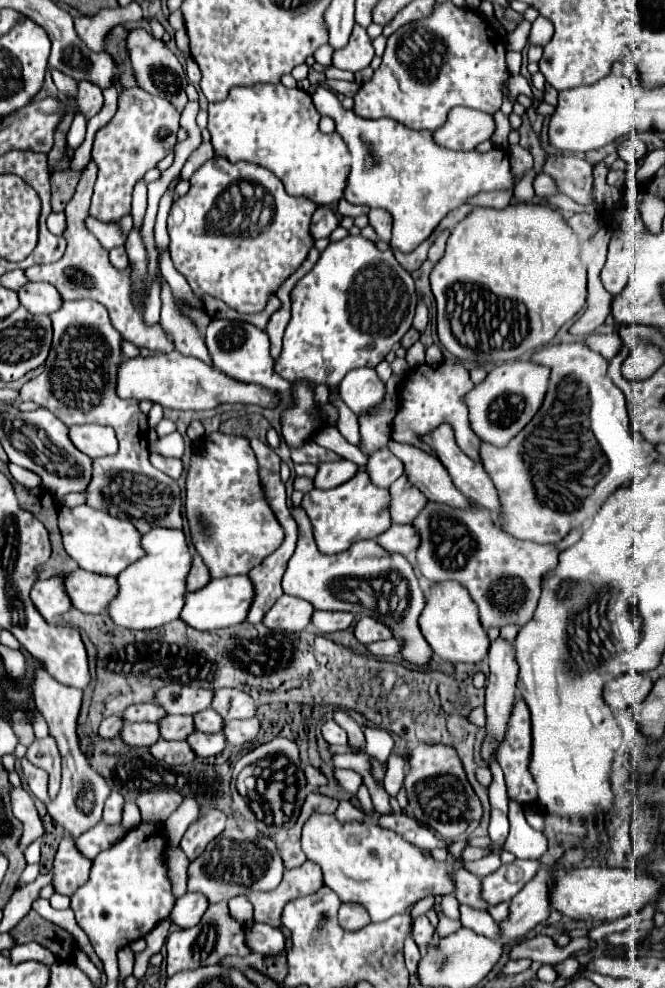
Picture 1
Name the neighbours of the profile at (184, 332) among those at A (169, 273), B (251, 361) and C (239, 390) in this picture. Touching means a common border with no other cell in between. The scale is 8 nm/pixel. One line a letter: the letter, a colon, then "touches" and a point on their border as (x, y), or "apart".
A: touches (170, 289)
B: touches (207, 349)
C: touches (194, 357)

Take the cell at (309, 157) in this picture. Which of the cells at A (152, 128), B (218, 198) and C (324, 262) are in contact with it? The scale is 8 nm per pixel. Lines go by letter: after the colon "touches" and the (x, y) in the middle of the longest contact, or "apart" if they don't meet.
A: apart
B: touches (273, 174)
C: apart

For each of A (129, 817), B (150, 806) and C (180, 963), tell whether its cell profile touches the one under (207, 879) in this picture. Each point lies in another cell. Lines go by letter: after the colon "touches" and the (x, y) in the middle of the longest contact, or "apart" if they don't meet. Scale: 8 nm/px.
A: apart
B: apart
C: touches (219, 902)

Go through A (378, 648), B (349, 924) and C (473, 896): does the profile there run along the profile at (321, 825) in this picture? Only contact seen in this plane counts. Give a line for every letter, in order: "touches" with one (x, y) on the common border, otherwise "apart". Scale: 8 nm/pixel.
A: apart
B: touches (361, 906)
C: touches (455, 882)

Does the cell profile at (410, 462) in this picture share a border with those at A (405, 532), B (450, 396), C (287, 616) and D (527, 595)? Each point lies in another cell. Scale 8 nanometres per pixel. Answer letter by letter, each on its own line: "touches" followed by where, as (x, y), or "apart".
A: apart
B: touches (411, 444)
C: apart
D: touches (449, 504)

